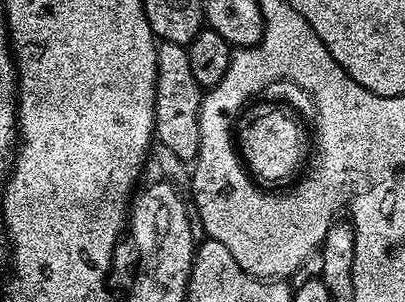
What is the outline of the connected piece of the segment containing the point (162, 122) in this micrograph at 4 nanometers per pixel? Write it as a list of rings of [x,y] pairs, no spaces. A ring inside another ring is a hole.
[[[158,43],[156,53],[156,97],[154,98],[154,134],[170,155],[193,161],[200,149],[200,105],[204,89],[192,73],[188,50],[175,43]]]

